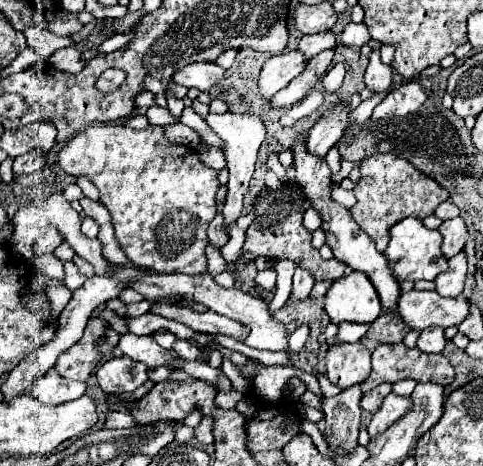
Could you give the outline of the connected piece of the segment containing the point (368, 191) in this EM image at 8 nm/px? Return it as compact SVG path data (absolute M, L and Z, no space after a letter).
M373 155L359 163L361 179L355 185L355 197L357 203L349 209L357 225L375 241L377 251L385 251L389 243L389 229L393 223L405 219L405 217L417 217L425 219L427 215L433 215L437 205L443 203L449 197L449 191L437 185L431 177L425 177L419 173L409 161L397 157L397 155Z

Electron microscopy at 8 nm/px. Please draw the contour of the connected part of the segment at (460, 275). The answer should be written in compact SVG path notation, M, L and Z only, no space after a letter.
M459 253L459 255L451 257L449 259L449 269L435 277L435 285L437 285L435 291L441 297L459 297L459 293L463 291L465 273L467 273L465 253Z

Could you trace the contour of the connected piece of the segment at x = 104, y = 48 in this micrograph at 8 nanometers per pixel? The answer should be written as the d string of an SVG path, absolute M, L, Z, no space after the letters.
M127 33L127 35L113 35L113 37L109 37L109 39L99 47L99 51L101 51L101 53L113 53L113 51L123 49L129 41L131 41L131 33Z

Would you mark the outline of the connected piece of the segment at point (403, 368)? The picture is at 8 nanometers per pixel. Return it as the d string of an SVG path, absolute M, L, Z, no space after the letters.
M393 343L393 345L379 345L375 351L373 351L373 365L371 365L371 373L369 377L361 383L361 391L367 393L371 391L373 387L381 385L381 383L395 383L399 379L415 379L419 383L437 383L437 385L449 385L453 383L455 379L455 371L453 367L449 365L447 357L445 355L427 355L423 351L419 351L417 347L413 349L407 349L403 343Z

